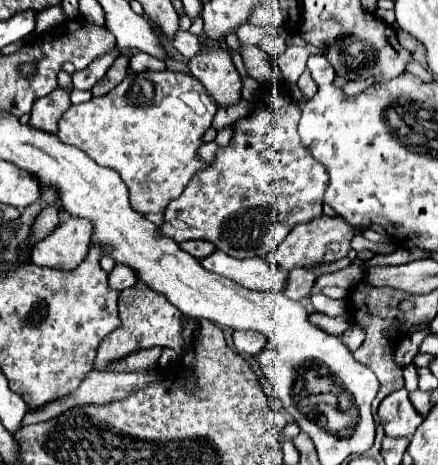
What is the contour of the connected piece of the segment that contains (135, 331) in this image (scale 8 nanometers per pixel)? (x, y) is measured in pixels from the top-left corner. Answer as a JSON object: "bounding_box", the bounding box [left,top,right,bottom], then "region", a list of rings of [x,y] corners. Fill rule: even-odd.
{"bounding_box":[96,284,192,368],"region":[[[136,284],[134,288],[128,288],[126,292],[120,294],[118,298],[118,314],[120,314],[120,328],[110,332],[110,336],[106,336],[106,340],[102,340],[102,344],[98,346],[98,356],[96,356],[96,366],[104,368],[108,362],[118,360],[122,356],[128,356],[132,352],[136,352],[138,348],[152,348],[152,346],[168,346],[178,350],[178,356],[188,364],[192,360],[192,354],[184,342],[184,338],[180,336],[184,330],[184,318],[182,312],[178,312],[178,308],[174,308],[166,296],[158,296],[158,292],[150,292],[150,288],[146,288],[144,284]]]}

